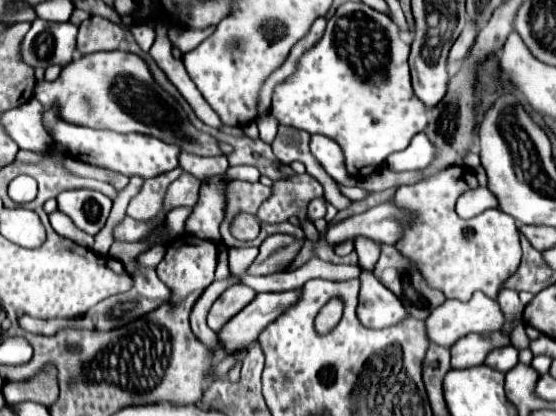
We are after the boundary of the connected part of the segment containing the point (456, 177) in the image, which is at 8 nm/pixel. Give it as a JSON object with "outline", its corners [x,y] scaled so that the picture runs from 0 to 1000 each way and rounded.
{"outline":[[[808,401],[750,445],[718,450],[703,478],[714,498],[746,507],[746,536],[732,546],[732,560],[710,584],[710,599],[718,599],[721,613],[732,613],[732,623],[754,642],[768,685],[793,700],[804,719],[840,724],[854,700],[869,700],[890,719],[905,680],[926,661],[937,632],[933,550],[919,517],[879,502],[854,526],[836,531],[818,512],[822,474],[851,450],[858,450],[858,430],[847,406]]]}

